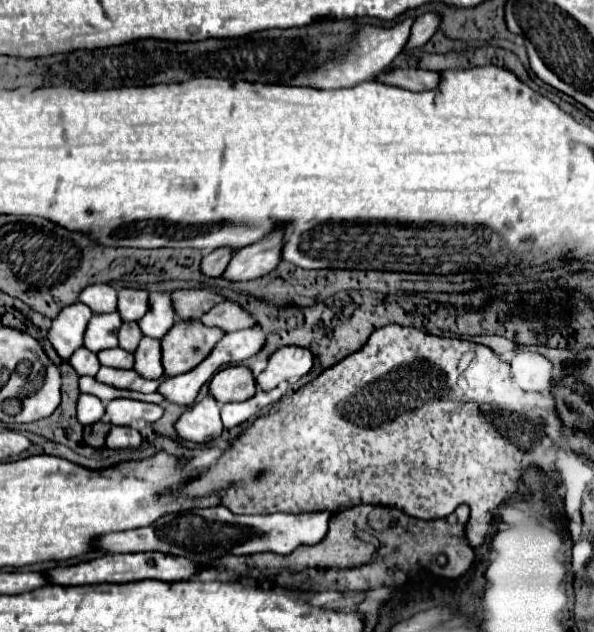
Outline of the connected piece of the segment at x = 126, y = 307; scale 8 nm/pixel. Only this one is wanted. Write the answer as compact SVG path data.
M121 287L119 289L119 313L123 321L139 321L149 307L149 291Z

